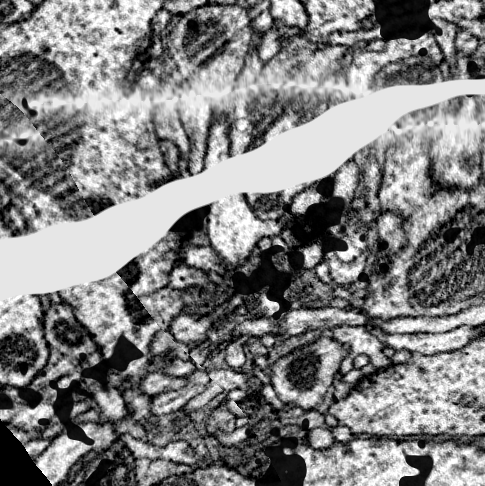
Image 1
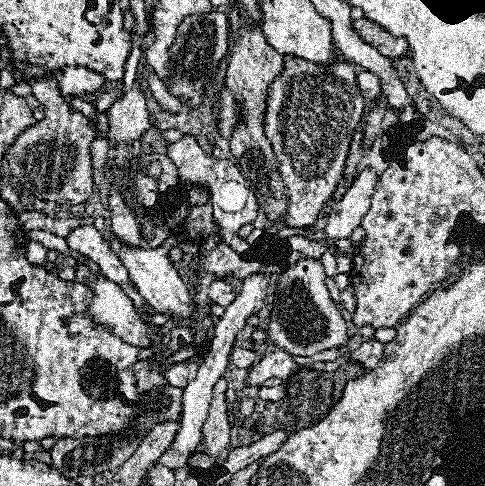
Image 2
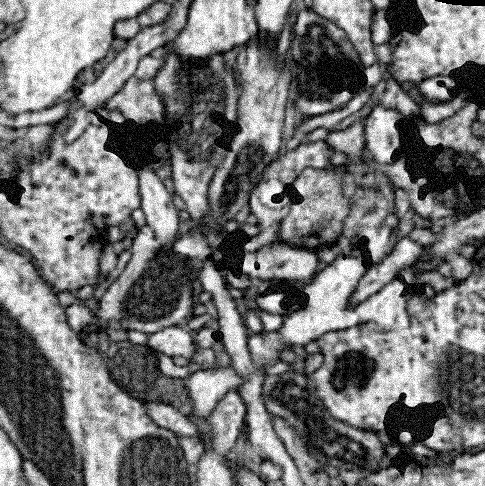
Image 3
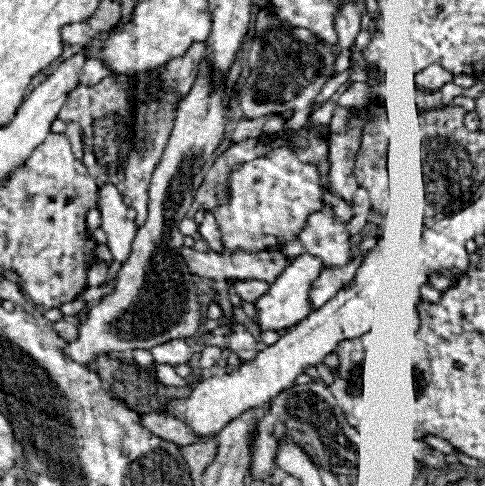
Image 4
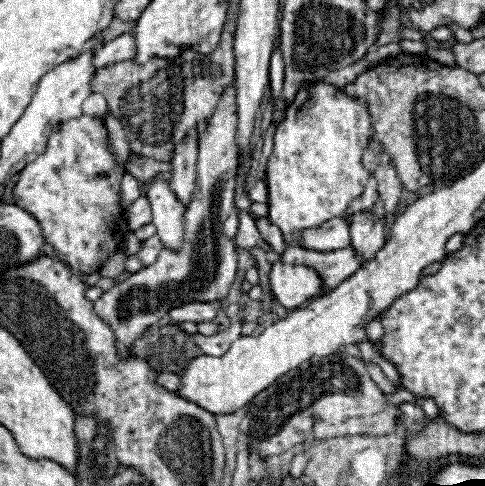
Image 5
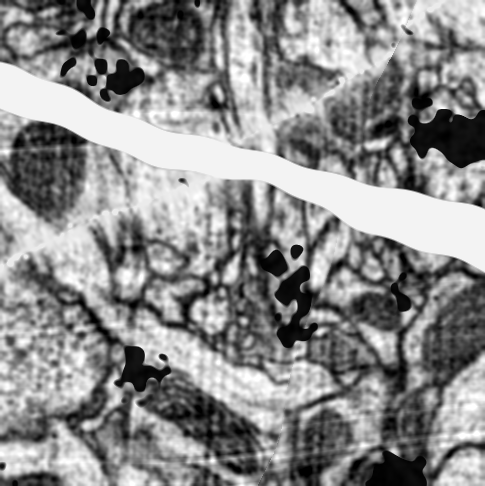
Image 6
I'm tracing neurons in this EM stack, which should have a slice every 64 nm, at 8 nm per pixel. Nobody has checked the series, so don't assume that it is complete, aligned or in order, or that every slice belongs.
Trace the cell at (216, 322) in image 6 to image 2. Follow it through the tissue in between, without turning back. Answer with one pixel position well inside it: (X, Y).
(152, 274)

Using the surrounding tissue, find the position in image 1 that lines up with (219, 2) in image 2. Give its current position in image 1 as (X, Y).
(452, 74)

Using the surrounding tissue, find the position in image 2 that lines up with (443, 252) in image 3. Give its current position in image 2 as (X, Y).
(57, 238)

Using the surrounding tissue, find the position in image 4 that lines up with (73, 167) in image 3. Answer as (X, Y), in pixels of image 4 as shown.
(38, 173)

